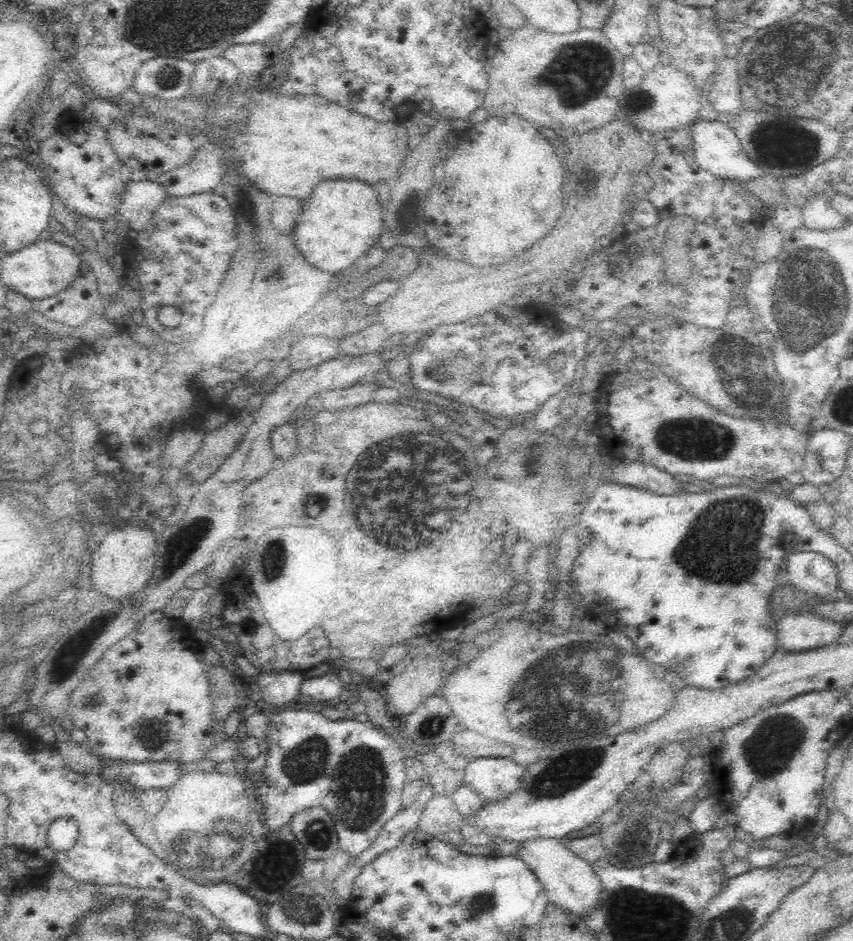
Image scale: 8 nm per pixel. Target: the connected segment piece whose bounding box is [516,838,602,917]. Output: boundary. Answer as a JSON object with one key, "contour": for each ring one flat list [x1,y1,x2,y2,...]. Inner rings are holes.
{"contour":[[550,838,531,839,521,844,516,857,522,859,542,883,550,903,564,907,581,917,596,906,600,898,602,883,592,870,591,863,568,850,566,841]]}

